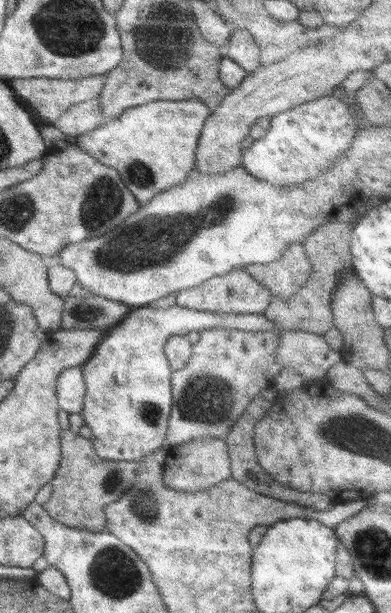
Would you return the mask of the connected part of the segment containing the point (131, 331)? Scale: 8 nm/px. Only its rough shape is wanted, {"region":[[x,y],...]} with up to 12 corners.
{"region":[[132,308],[81,365],[95,454],[162,448],[172,335],[279,332],[263,313]]}

